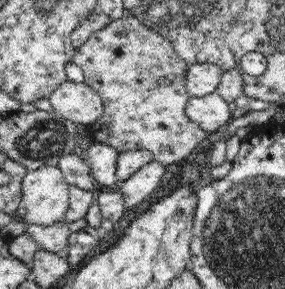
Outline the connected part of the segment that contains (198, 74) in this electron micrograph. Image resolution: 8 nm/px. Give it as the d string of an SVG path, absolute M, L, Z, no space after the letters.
M189 63L185 81L188 95L204 97L216 92L222 74L222 68L213 63Z

